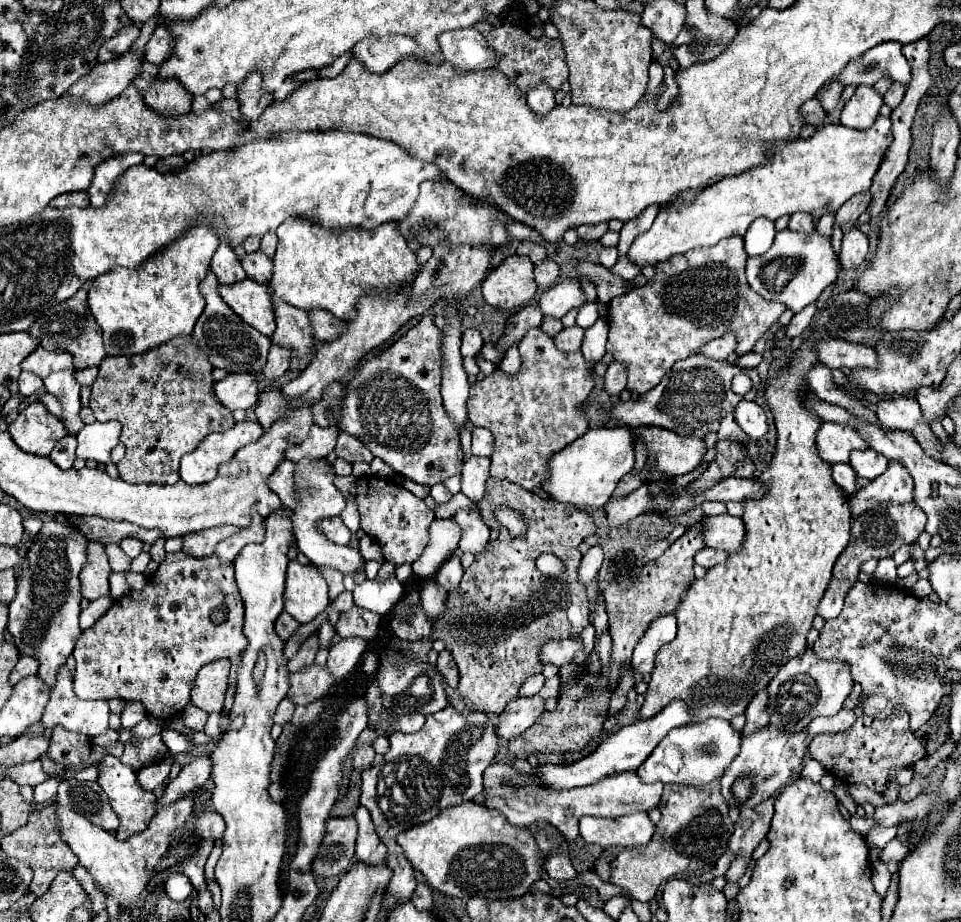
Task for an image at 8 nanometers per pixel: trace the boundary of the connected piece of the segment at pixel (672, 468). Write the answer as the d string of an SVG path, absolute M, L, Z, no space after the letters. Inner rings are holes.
M632 427L630 433L634 441L640 439L646 445L648 457L656 457L654 471L646 475L646 481L662 479L662 475L684 475L700 465L702 455L706 453L706 445L698 437L680 437L674 431L666 431L664 427Z

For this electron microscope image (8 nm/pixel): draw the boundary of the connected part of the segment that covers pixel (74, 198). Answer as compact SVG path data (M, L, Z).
M78 191L78 193L64 193L58 195L56 199L50 201L52 207L88 207L88 193L86 191Z

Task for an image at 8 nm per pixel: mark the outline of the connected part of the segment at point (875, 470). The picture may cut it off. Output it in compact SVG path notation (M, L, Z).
M850 451L850 465L856 471L858 477L864 477L868 481L882 475L888 467L889 460L876 451Z

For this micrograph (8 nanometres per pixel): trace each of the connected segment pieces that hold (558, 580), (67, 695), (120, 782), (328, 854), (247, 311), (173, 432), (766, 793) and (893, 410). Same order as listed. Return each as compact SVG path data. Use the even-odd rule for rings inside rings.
M488 479L486 495L478 503L478 509L468 507L454 513L454 519L462 527L460 549L476 555L476 559L464 571L460 587L448 593L446 609L432 627L432 639L446 641L446 649L452 653L460 671L458 691L464 701L474 711L500 715L520 695L522 683L542 671L542 661L538 659L542 643L578 635L590 623L588 597L576 579L576 571L582 559L578 545L590 533L596 533L596 525L586 511L542 499L504 479ZM502 505L508 505L526 519L526 535L514 539L494 519L494 509ZM486 525L498 529L496 541L488 543L490 529ZM540 553L558 555L566 571L558 577L540 575L536 569L536 557Z
M62 665L48 707L40 719L42 725L46 729L54 729L60 725L66 731L96 737L110 729L108 717L110 717L108 701L82 701L74 695L72 675L68 667Z
M102 755L100 763L100 773L98 773L98 783L100 787L106 791L108 799L110 799L110 805L112 809L116 811L118 819L120 819L120 827L116 831L116 837L118 839L128 839L140 831L144 831L150 823L150 819L154 817L154 809L156 809L156 795L152 791L144 791L138 781L136 781L136 773L132 767L128 765L122 765L116 757L112 755Z
M330 817L326 833L312 861L312 873L318 877L334 877L344 873L354 861L354 843L358 823L354 817Z
M244 279L228 287L218 287L218 291L220 297L234 309L234 313L240 315L248 325L256 327L264 335L274 333L276 323L268 283Z
M174 337L172 341L150 349L142 355L132 357L106 357L100 363L100 373L92 385L90 409L98 421L116 419L122 425L120 441L126 447L126 457L116 465L120 477L130 483L158 483L174 485L180 479L178 465L182 455L194 451L198 443L216 431L226 431L234 427L232 411L226 409L212 393L212 365L208 357L198 349L196 341L188 337Z
M764 727L762 731L752 733L750 737L742 737L742 745L734 761L730 763L728 771L720 779L722 797L728 803L728 807L756 807L758 803L766 801L768 797L774 797L786 783L792 781L792 777L798 775L800 765L804 761L806 751L806 731L798 735L788 735L776 727Z
M882 399L878 401L876 417L882 423L882 427L910 431L916 439L922 439L926 433L933 433L929 423L922 417L922 409L916 399Z

